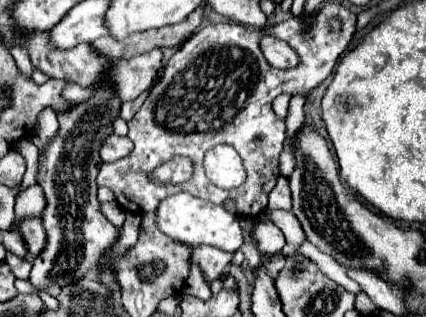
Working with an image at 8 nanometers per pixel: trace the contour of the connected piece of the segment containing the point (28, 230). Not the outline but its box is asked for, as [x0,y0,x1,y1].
[20,218,46,258]

